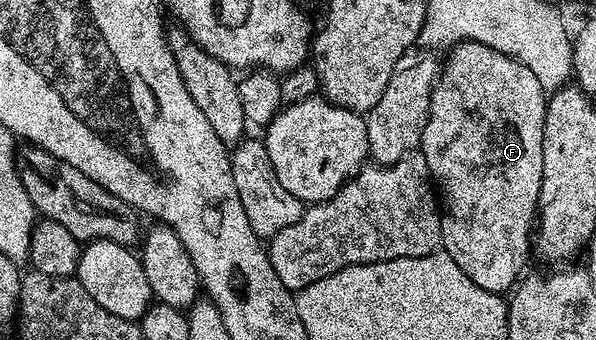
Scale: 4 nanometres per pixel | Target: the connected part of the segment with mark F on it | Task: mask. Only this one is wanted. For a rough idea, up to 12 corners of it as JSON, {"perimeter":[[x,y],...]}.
{"perimeter":[[450,47],[421,143],[441,250],[503,294],[533,250],[548,95]]}

